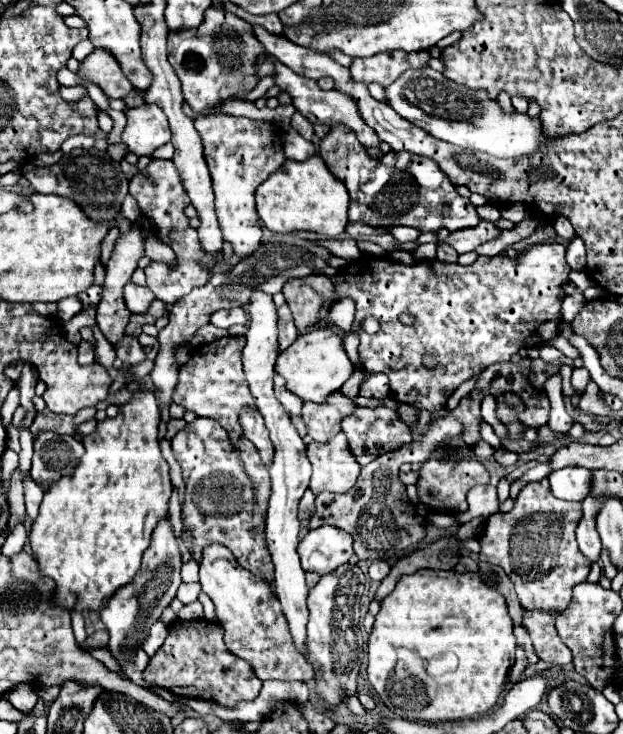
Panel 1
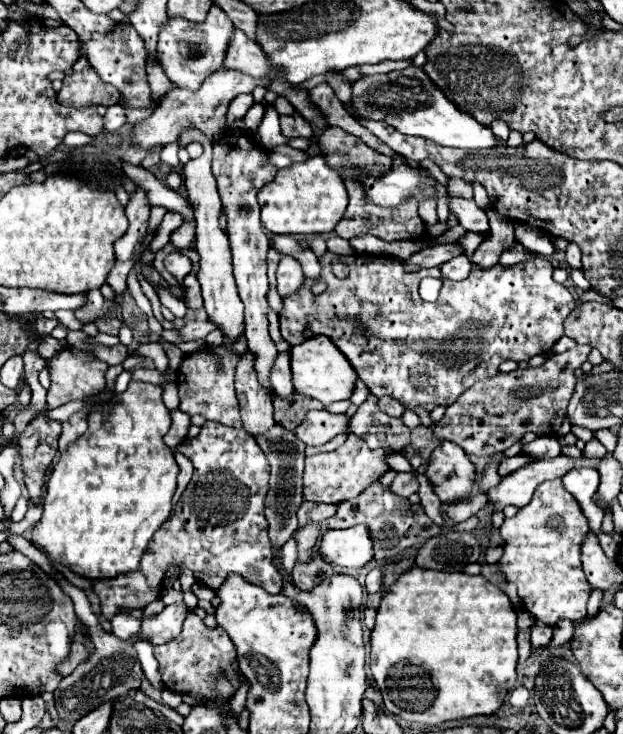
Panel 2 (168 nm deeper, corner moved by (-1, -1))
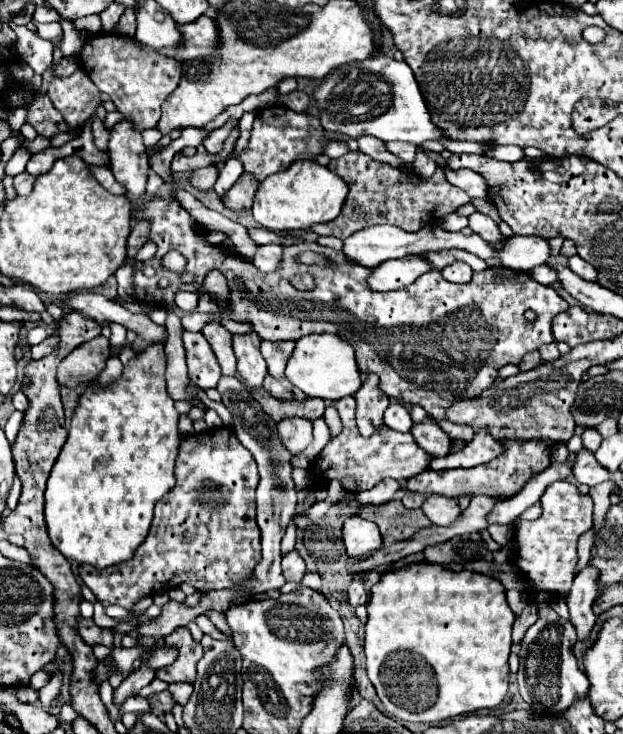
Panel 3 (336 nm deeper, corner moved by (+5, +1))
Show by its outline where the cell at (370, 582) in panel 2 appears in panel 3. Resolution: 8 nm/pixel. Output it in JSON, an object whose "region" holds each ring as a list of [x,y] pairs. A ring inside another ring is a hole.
{"region":[[[358,581],[350,583],[350,587],[348,587],[348,603],[352,607],[358,607],[358,605],[364,605],[366,601],[368,601],[368,593],[362,587],[362,583],[358,583]]]}

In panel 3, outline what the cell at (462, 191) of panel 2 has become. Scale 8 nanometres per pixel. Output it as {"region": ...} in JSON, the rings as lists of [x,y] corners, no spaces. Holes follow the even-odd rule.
{"region":[[[354,151],[354,153],[346,153],[344,157],[332,159],[328,169],[340,175],[348,183],[350,193],[342,207],[342,213],[334,221],[318,223],[310,227],[310,231],[316,235],[332,235],[338,239],[346,239],[354,231],[360,231],[368,225],[378,225],[378,223],[396,225],[404,231],[416,233],[422,227],[434,225],[436,221],[444,219],[448,213],[454,213],[458,207],[470,203],[470,197],[466,191],[446,181],[442,167],[438,167],[430,179],[420,179],[418,183],[414,173],[406,175],[400,169],[394,169],[386,163],[378,163],[368,155]]]}

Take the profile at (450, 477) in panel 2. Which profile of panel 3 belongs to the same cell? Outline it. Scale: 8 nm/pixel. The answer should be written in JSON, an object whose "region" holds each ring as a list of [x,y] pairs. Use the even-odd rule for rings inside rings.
{"region":[[[428,417],[422,423],[414,423],[412,431],[410,431],[416,439],[416,443],[426,449],[426,453],[434,455],[434,457],[444,457],[450,451],[450,437],[448,433],[444,433],[438,423]]]}

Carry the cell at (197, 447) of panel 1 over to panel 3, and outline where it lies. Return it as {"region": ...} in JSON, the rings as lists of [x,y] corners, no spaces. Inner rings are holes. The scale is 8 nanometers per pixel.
{"region":[[[230,427],[208,429],[204,433],[184,437],[176,459],[176,485],[156,503],[154,521],[144,543],[140,543],[140,547],[134,551],[134,557],[124,563],[106,569],[80,565],[82,581],[90,587],[90,591],[104,607],[120,605],[124,609],[132,609],[140,597],[170,591],[182,583],[192,585],[200,593],[208,593],[250,579],[254,567],[260,561],[260,529],[254,517],[256,485],[256,461]]]}

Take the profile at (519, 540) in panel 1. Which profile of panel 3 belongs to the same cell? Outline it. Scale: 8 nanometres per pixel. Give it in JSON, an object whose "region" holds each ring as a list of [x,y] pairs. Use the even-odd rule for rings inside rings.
{"region":[[[566,481],[552,483],[540,499],[544,513],[536,521],[520,521],[516,527],[516,565],[522,569],[526,581],[542,591],[564,595],[574,579],[574,567],[578,561],[576,543],[582,533],[592,527],[594,501],[590,495],[582,495],[576,485]]]}

